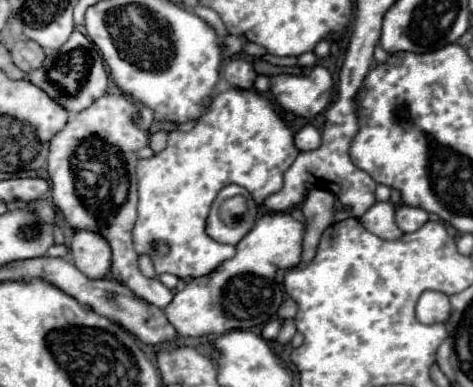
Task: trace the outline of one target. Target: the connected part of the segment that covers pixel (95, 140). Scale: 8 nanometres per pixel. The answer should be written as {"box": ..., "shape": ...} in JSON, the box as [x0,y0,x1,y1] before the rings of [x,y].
{"box":[48,94,170,308],"shape":[[[106,94],[98,98],[88,110],[80,114],[72,114],[64,130],[60,130],[50,140],[50,154],[48,154],[48,178],[50,178],[50,192],[56,208],[62,212],[66,222],[74,228],[74,232],[90,230],[100,234],[112,250],[112,274],[114,278],[128,286],[136,296],[152,302],[158,308],[168,306],[170,302],[170,288],[166,288],[156,278],[146,278],[138,270],[138,254],[132,244],[132,226],[136,222],[136,206],[138,206],[138,192],[136,192],[136,152],[148,146],[148,132],[134,126],[132,118],[136,114],[136,102],[124,94]]]}

